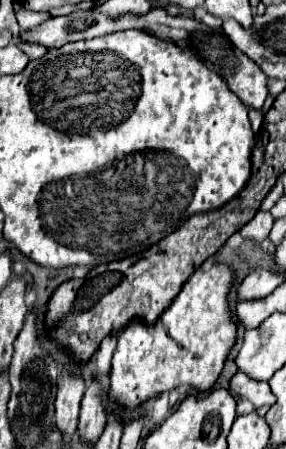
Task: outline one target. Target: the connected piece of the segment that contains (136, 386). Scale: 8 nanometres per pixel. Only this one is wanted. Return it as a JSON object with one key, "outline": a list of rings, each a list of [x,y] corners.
{"outline":[[[218,262],[208,270],[198,268],[154,326],[146,326],[134,318],[124,332],[118,334],[118,346],[112,358],[110,398],[124,408],[136,408],[178,386],[210,390],[236,344],[238,326],[228,306],[228,294],[234,282],[234,270],[228,264]]]}

